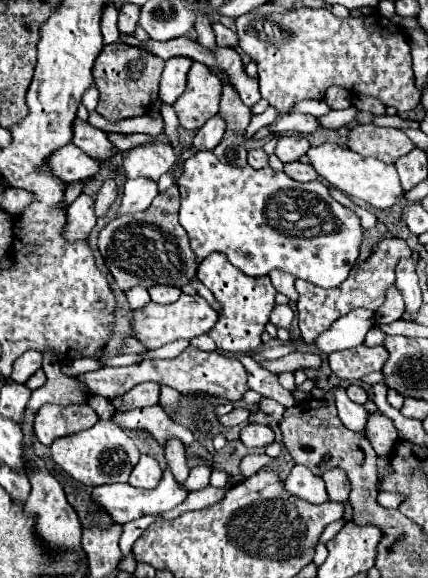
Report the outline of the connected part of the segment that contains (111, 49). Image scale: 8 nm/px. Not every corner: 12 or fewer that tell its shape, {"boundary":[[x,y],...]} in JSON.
{"boundary":[[122,41],[92,69],[96,111],[110,121],[144,115],[164,59]]}

